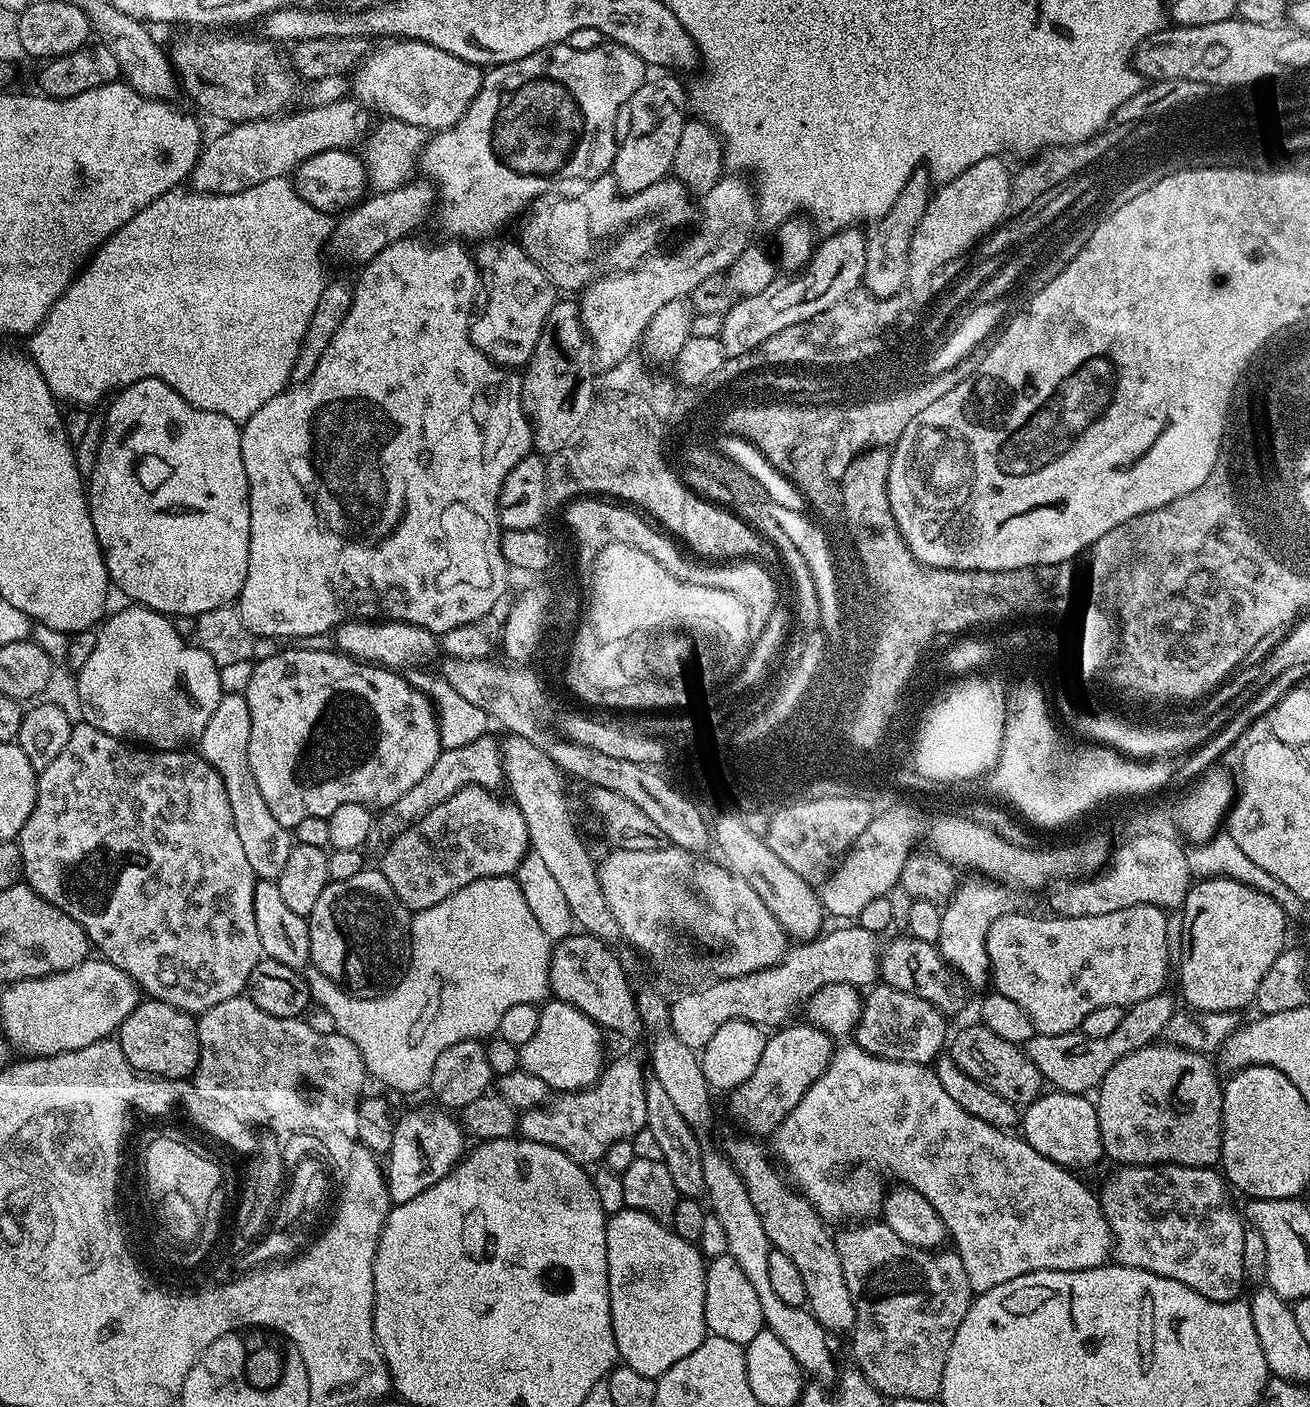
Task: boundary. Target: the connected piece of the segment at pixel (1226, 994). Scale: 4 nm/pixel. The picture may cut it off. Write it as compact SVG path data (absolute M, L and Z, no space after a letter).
M1215 876L1212 879L1197 879L1192 884L1182 907L1185 921L1183 923L1183 937L1182 937L1182 954L1178 961L1180 967L1180 992L1179 995L1184 995L1183 1003L1189 1008L1196 1009L1197 1012L1235 1012L1239 1013L1240 1008L1244 1008L1247 1004L1251 1005L1258 994L1258 985L1262 982L1266 970L1270 970L1270 966L1274 966L1274 958L1278 958L1278 954L1283 952L1286 947L1284 939L1288 936L1288 925L1290 919L1282 910L1278 902L1274 902L1267 894L1262 894L1258 890L1252 889L1248 885L1244 885L1240 881L1233 880L1228 876Z

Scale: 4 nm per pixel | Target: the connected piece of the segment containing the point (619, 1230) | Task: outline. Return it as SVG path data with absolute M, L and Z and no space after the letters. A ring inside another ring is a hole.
M622 1207L605 1219L606 1262L610 1286L610 1318L614 1330L616 1355L623 1367L659 1378L674 1362L686 1358L710 1334L706 1322L706 1257L693 1241L672 1231L665 1221L642 1209Z

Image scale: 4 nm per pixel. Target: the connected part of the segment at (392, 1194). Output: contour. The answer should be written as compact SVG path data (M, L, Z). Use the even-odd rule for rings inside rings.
M439 1106L431 1107L416 1108L395 1121L392 1148L386 1155L388 1199L393 1205L418 1198L422 1190L434 1186L434 1182L441 1180L466 1155L466 1133L457 1117Z

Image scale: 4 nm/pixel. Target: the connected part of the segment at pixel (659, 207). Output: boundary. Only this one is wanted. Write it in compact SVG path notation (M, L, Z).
M611 175L587 181L581 188L584 189L573 196L549 194L533 200L519 221L520 247L547 274L554 287L564 294L579 293L603 276L611 276L614 272L625 272L636 267L655 249L652 247L659 242L663 232L686 223L688 219L689 223L694 216L693 197L684 189L684 183L675 178L659 180L654 182L654 186L646 186L646 190L629 196L616 188L616 181Z

